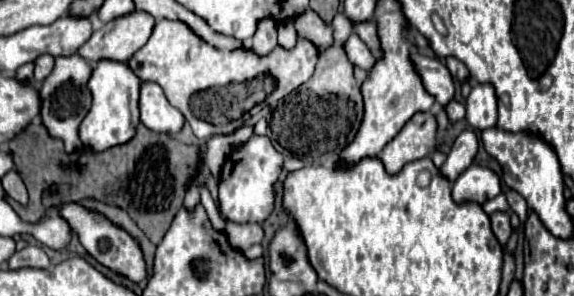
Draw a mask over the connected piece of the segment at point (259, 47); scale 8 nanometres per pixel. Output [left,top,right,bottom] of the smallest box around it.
[251,17,277,55]

